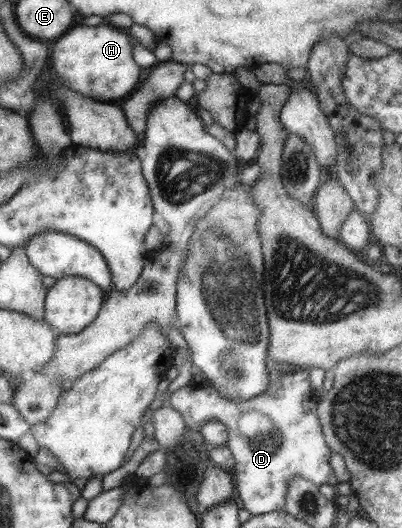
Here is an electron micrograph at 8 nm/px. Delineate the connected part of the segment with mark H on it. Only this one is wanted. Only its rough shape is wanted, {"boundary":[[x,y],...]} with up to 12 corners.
{"boundary":[[110,24],[59,35],[48,64],[106,103],[140,82],[135,41]]}

